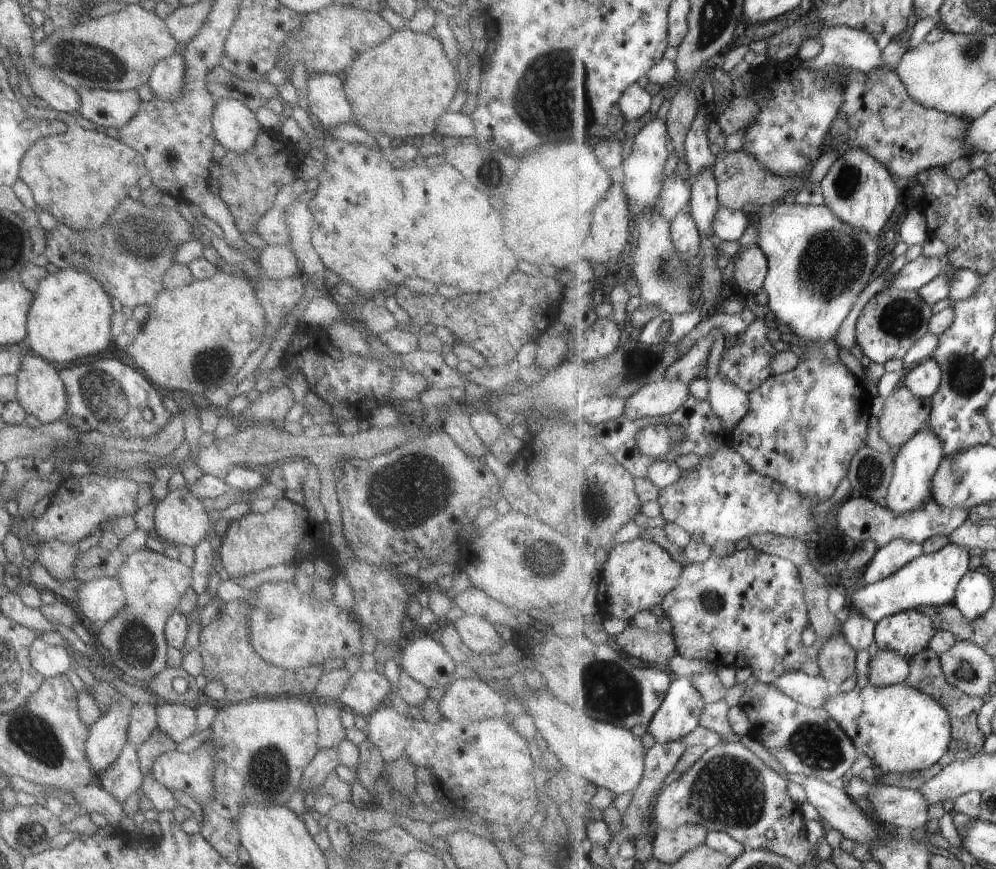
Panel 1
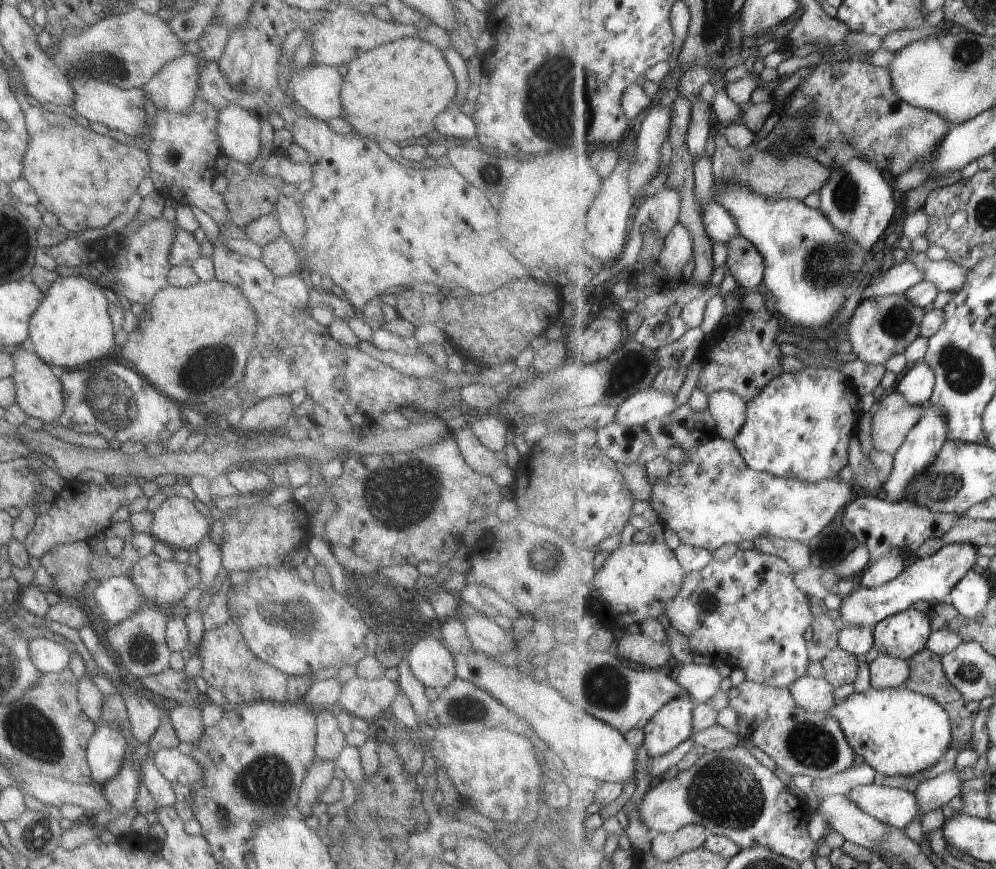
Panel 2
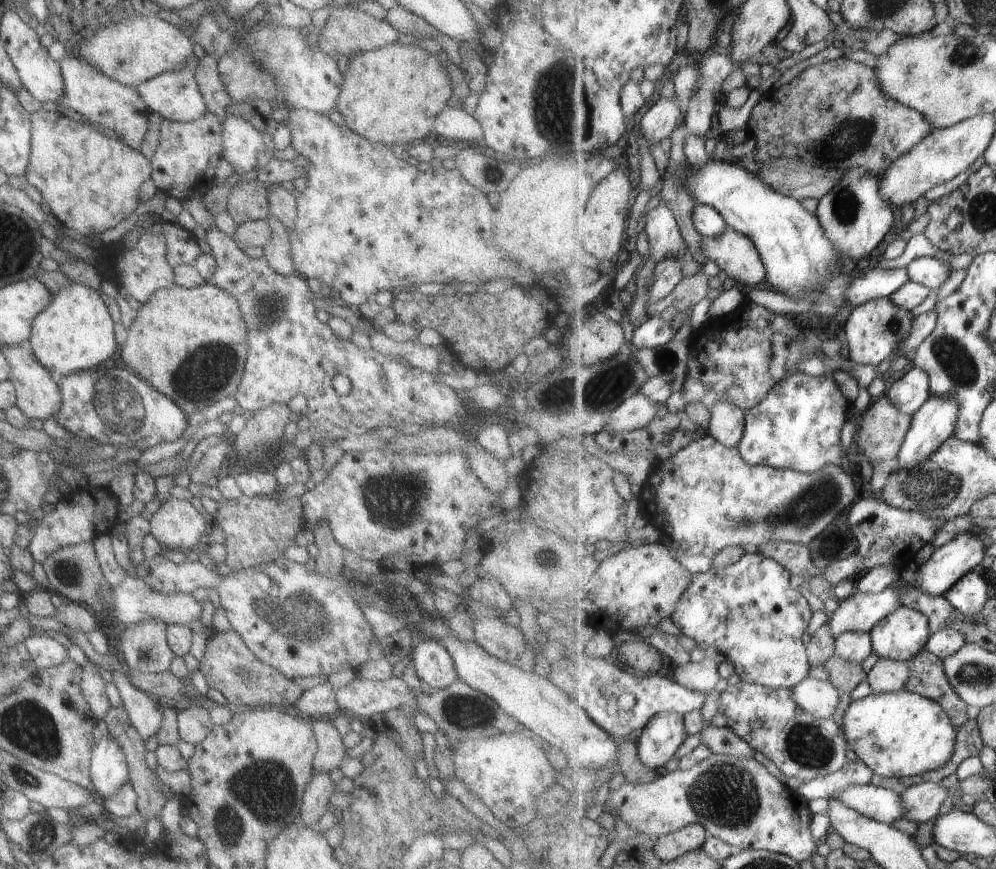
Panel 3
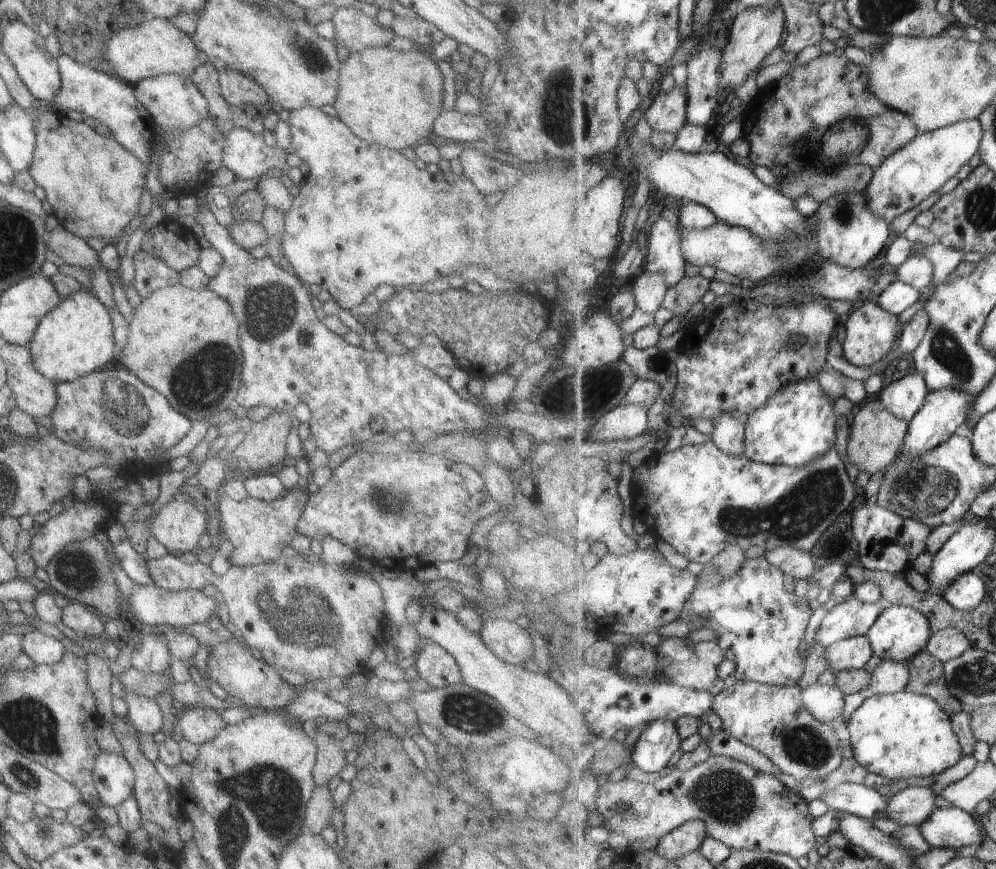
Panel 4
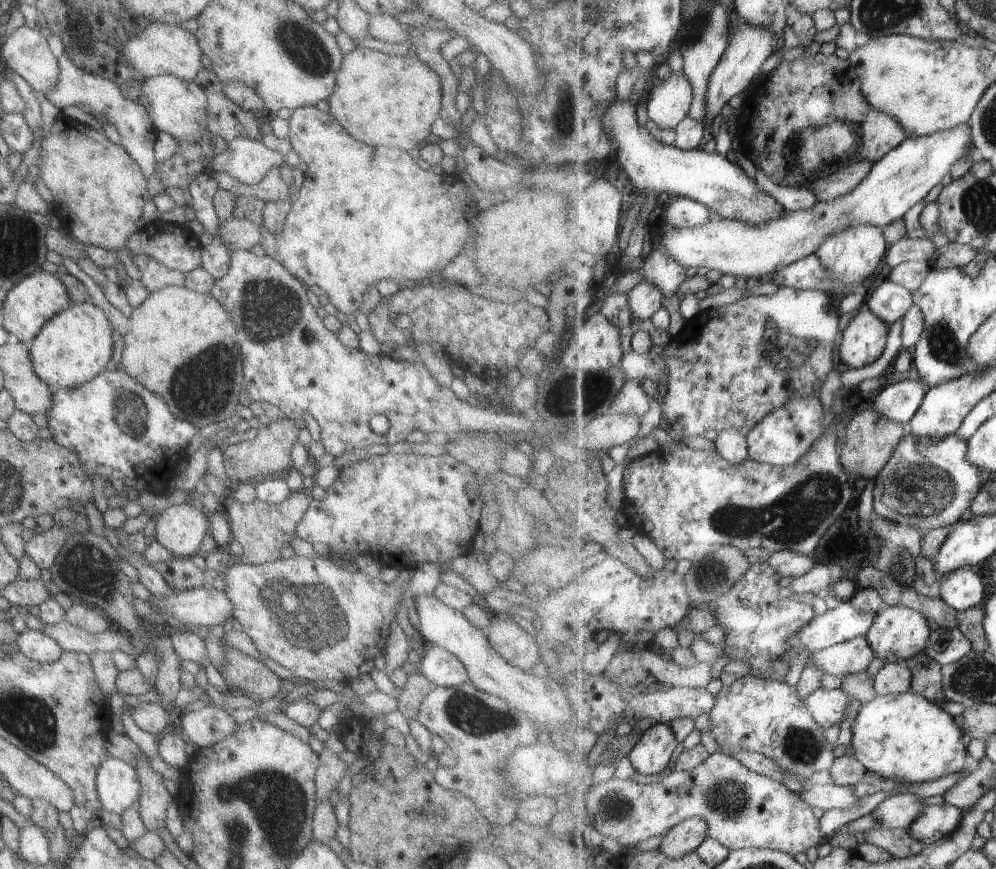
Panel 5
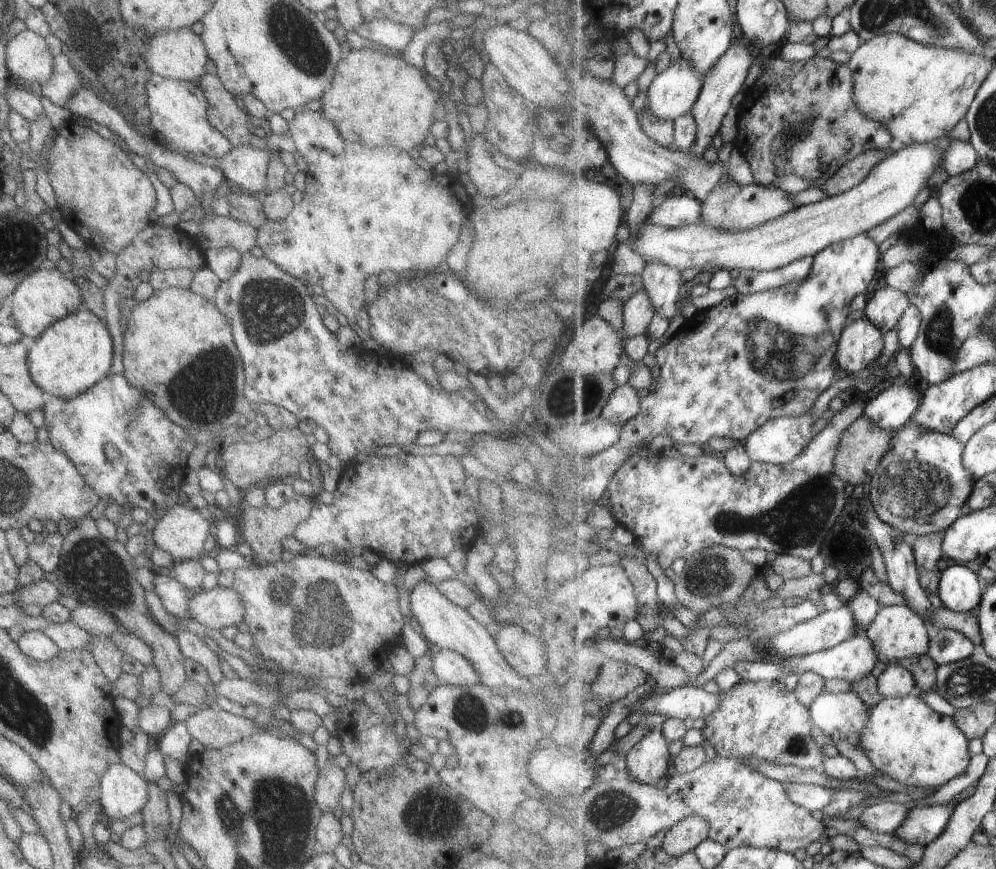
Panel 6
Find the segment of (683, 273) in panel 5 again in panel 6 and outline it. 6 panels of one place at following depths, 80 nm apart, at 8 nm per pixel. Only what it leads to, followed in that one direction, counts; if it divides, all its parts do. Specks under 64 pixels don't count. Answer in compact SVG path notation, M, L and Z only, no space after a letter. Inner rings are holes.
M649 263L641 278L656 314L668 321L673 320L679 312L677 300L684 283L681 271L663 263Z

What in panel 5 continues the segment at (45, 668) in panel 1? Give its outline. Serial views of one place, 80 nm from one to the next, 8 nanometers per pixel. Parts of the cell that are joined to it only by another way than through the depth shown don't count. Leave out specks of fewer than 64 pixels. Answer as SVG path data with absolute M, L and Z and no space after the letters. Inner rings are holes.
M26 628L14 645L23 656L38 663L48 663L61 654L61 647L40 630Z

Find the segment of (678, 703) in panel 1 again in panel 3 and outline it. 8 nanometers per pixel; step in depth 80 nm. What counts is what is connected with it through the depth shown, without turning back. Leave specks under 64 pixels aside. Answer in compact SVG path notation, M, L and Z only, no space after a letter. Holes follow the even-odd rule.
M675 711L659 713L638 735L637 757L654 771L675 757L689 736L684 716Z

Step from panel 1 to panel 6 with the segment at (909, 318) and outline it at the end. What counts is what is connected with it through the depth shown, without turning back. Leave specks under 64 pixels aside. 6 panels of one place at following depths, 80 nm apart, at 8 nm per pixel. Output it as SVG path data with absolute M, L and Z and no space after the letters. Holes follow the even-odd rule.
M865 316L847 325L836 358L842 373L857 376L865 368L871 369L885 350L883 336L882 330Z

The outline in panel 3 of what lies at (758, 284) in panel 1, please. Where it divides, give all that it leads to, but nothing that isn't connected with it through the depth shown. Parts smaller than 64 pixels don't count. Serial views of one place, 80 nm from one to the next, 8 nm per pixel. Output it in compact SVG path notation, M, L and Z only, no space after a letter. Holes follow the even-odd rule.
M730 229L714 237L703 235L700 247L706 258L725 270L739 286L751 288L765 282L766 263L758 247L746 234Z

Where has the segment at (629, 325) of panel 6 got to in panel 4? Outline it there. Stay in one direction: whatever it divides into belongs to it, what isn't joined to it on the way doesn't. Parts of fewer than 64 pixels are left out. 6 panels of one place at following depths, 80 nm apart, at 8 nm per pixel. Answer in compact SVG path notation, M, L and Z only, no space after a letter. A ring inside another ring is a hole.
M643 271L632 288L636 308L647 314L655 314L662 307L670 288L663 275Z

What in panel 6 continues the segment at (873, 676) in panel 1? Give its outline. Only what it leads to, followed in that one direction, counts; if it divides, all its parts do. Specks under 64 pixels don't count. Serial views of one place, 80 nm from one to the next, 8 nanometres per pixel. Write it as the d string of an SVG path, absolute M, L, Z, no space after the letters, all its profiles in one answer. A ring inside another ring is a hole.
M888 664L887 670L878 677L878 685L884 697L908 697L918 690L912 672L901 665Z

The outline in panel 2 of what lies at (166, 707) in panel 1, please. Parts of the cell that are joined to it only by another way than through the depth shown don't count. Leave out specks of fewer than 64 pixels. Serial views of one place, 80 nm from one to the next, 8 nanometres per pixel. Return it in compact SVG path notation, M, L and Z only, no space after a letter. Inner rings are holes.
M177 704L177 706L171 708L171 710L165 710L165 712L178 742L196 743L202 738L206 727L201 722L199 706Z

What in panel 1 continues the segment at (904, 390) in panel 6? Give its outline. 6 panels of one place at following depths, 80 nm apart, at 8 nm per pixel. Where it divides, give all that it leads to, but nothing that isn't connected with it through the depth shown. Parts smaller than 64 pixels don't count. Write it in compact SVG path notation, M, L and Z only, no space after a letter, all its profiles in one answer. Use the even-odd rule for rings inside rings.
M933 357L925 362L919 362L910 369L904 379L904 386L913 394L930 399L943 382L943 369Z

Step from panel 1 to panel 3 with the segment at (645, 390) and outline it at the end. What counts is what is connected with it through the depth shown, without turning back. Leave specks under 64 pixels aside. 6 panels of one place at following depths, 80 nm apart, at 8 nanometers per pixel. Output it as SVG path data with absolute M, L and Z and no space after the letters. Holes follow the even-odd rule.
M641 393L634 394L609 414L603 432L619 435L645 428L659 410L655 403L648 396Z

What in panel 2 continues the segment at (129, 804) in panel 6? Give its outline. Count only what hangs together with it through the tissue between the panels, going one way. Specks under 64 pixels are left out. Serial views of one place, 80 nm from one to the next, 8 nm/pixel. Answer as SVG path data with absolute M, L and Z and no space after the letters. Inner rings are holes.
M97 720L85 749L86 763L93 783L101 785L118 774L121 765L124 763L125 743L123 735L116 729L116 724L103 723L101 720Z

